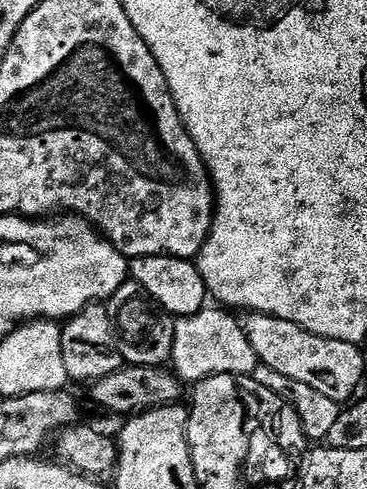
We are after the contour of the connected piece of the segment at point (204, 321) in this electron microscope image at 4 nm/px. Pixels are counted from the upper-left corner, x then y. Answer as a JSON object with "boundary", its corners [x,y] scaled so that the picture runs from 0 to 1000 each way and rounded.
{"boundary":[[[556,632],[531,644],[488,650],[474,663],[469,751],[485,773],[526,787],[580,767],[689,769],[708,744],[698,714],[687,714],[657,658],[646,650],[638,654],[624,634],[572,634]]]}

